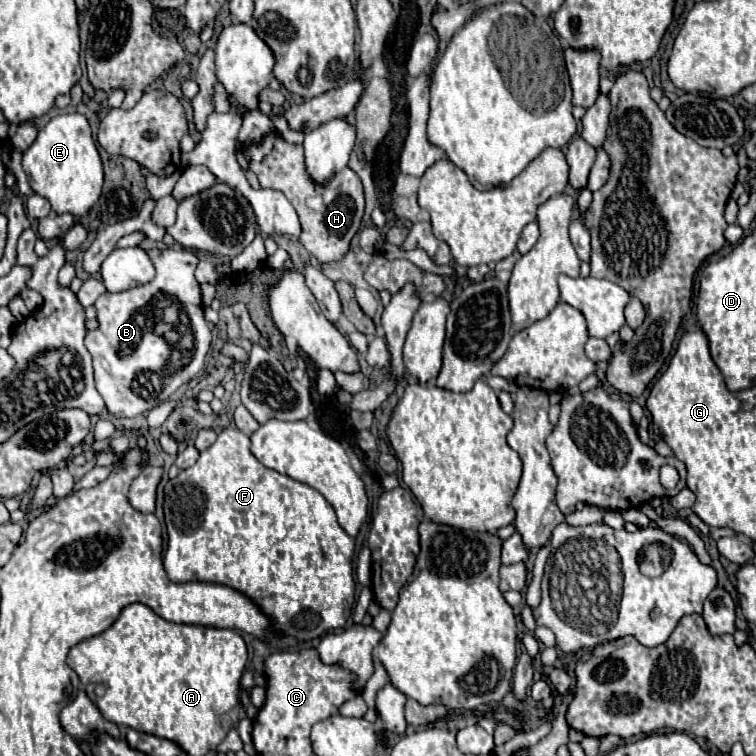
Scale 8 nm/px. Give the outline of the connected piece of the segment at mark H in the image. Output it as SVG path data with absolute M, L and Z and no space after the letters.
M269 135L265 143L245 147L245 157L249 159L251 171L257 175L261 187L281 191L291 205L295 207L303 233L299 235L301 245L317 257L321 263L341 261L351 245L351 239L359 231L361 217L363 217L363 185L355 171L345 167L339 171L329 185L313 185L305 173L305 159L301 145L289 145L277 135Z

